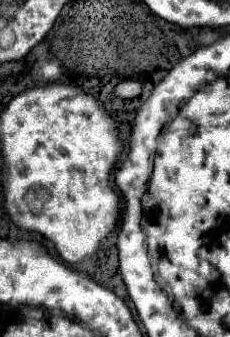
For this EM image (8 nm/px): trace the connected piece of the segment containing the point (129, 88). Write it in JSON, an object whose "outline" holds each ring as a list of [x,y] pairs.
{"outline":[[[127,79],[127,81],[117,83],[117,87],[115,87],[113,93],[115,93],[117,97],[121,97],[121,99],[135,99],[135,97],[141,95],[141,89],[143,89],[143,85],[141,85],[139,81]]]}

